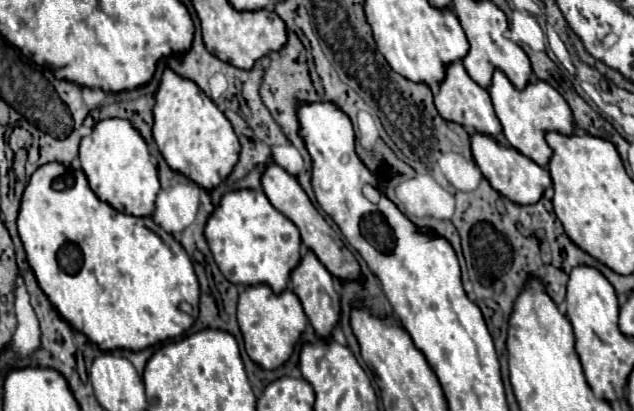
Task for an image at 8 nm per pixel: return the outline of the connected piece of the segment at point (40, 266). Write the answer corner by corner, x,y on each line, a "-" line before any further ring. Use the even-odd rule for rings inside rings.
49,162
45,166
41,166
39,170
33,172
25,192
23,192
23,198
21,198
21,208
19,208
19,218
17,218
17,230
19,230
19,236
21,236
21,242
25,246
25,254
27,254
27,260
37,276
37,282
41,286
41,290
49,296
51,304
55,306
55,310
73,326
77,328
79,332
83,332
91,342
95,342
103,352
105,350
143,350
147,346
153,346
153,344
159,344
159,342
165,342
165,340
171,340
171,338
179,338
183,336
193,320
199,312
199,298
200,298
200,286
197,282
197,276
193,272
193,264
191,260
187,260
187,252
183,252
183,246
171,236
167,234
163,228
155,226
153,222
149,222
149,228
145,226
145,220
143,218
135,218
131,214
123,214
119,210
115,210
113,206
109,206
107,202
99,200
95,196
95,192
89,188
89,182
87,182
87,176
83,170
71,170
67,166
63,166
61,162
-
179,302
189,302
193,310
192,314
181,312
177,306

